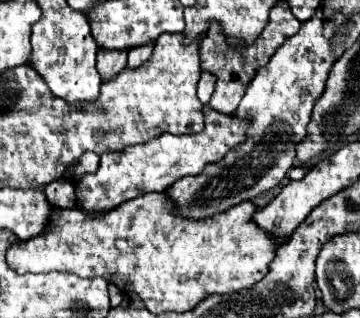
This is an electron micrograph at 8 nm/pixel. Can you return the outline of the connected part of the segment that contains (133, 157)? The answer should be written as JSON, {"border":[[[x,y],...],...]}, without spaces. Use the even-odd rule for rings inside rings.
{"border":[[[204,106],[204,116],[206,128],[200,134],[190,136],[164,134],[158,136],[156,140],[150,140],[148,144],[124,148],[124,152],[104,152],[100,156],[100,168],[94,174],[82,176],[76,182],[76,206],[90,212],[104,212],[146,192],[164,192],[176,180],[200,174],[206,164],[220,160],[220,156],[226,156],[226,152],[232,150],[236,144],[244,142],[248,128],[246,120],[224,116],[212,110],[210,106]]]}

